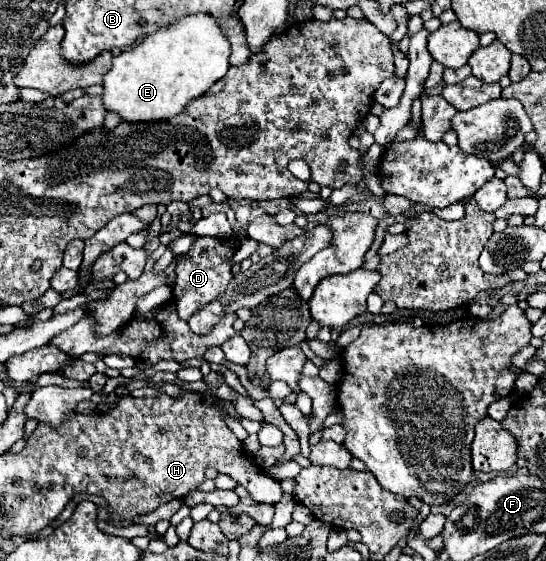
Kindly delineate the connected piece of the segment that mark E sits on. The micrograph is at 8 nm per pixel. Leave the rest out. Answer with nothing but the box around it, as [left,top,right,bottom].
[103,16,231,122]

